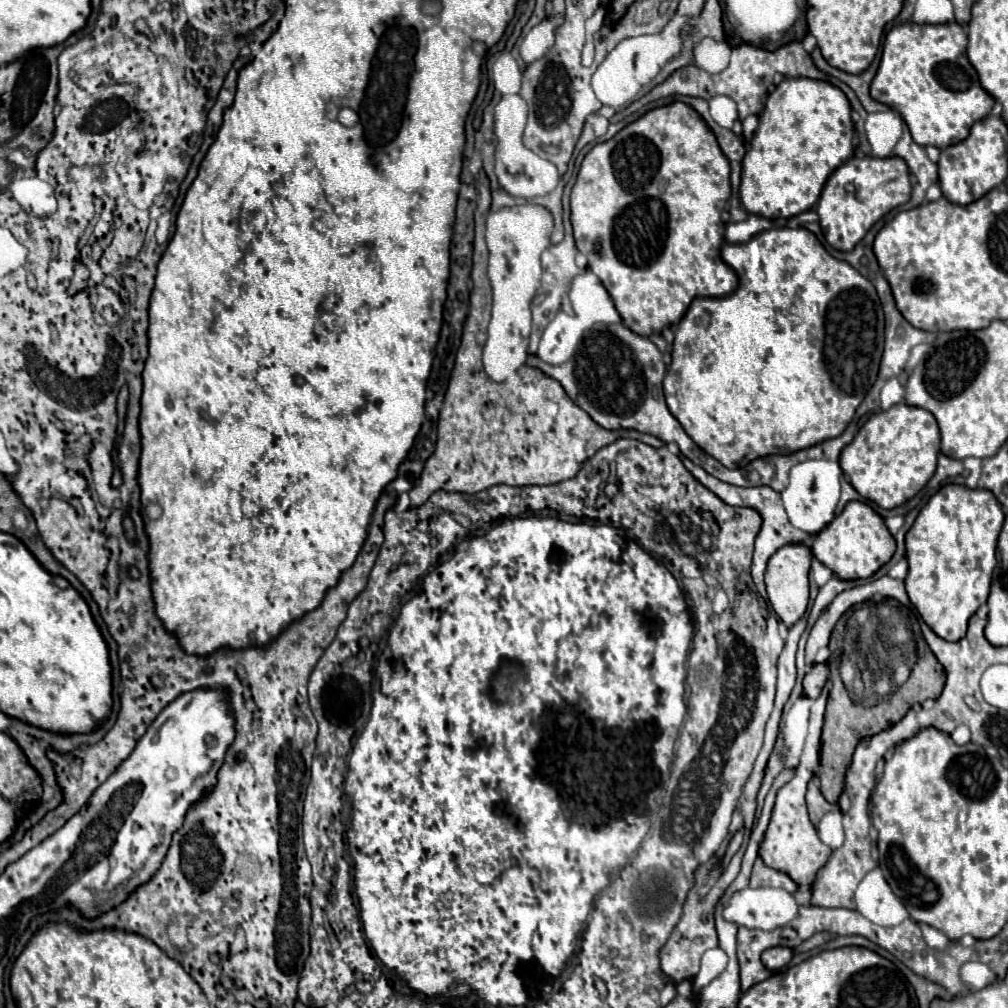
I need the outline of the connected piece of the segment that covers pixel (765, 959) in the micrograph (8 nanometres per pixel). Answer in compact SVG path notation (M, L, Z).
M776 946L776 948L768 948L768 950L762 954L762 964L764 964L768 970L778 972L778 970L782 970L782 968L790 962L790 958L792 958L792 950L790 950L790 948L780 948L780 946Z

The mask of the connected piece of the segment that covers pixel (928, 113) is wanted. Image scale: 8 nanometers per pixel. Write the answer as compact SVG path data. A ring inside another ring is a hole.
M898 24L894 26L884 40L882 48L882 62L872 80L870 94L874 100L894 108L910 128L910 134L916 144L920 146L936 146L948 148L964 138L968 138L970 128L974 122L986 118L994 106L992 96L988 96L980 82L978 74L966 58L966 34L960 24Z

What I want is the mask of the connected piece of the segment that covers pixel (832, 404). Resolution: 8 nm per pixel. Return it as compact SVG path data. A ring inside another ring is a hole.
M772 228L754 236L746 244L724 244L720 250L722 260L738 274L738 290L724 298L706 298L706 302L692 302L686 316L680 320L676 338L672 344L672 364L664 378L664 396L670 412L682 424L686 434L710 456L714 456L726 468L740 468L748 462L770 454L792 454L796 450L820 444L828 438L840 436L870 386L876 380L882 348L884 348L884 312L876 294L876 288L848 262L830 256L816 236L806 228Z

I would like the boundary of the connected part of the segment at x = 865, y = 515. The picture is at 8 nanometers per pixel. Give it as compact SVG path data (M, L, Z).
M848 502L842 514L838 514L812 542L812 554L830 568L840 580L870 578L880 566L884 566L896 550L896 542L888 532L884 520L864 502Z

